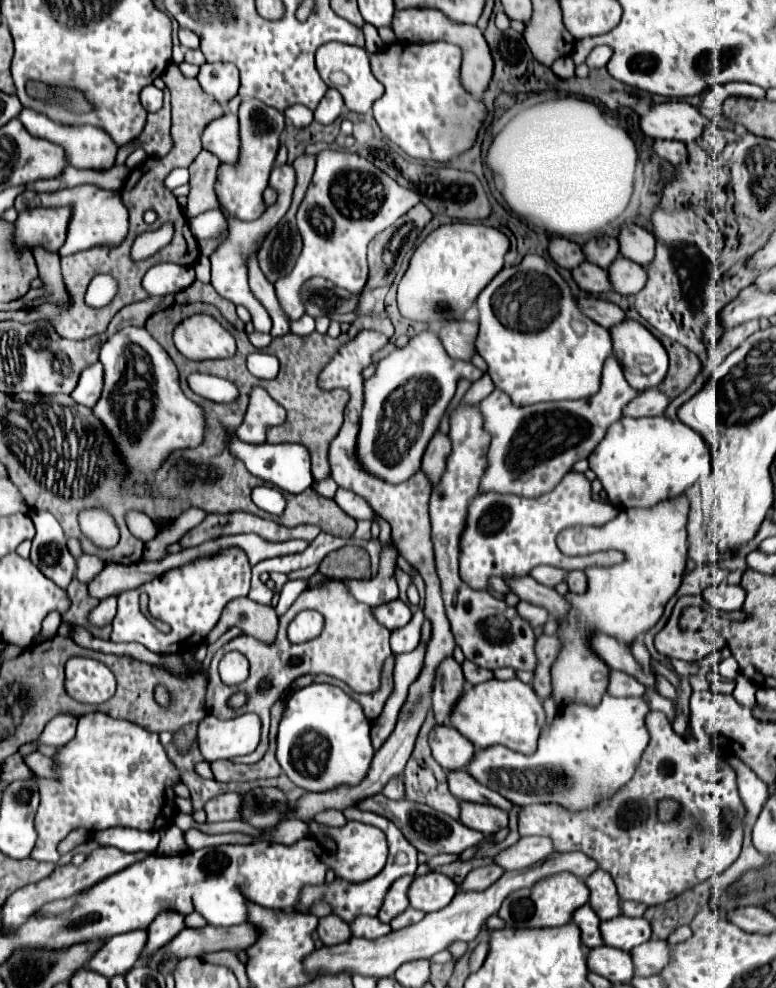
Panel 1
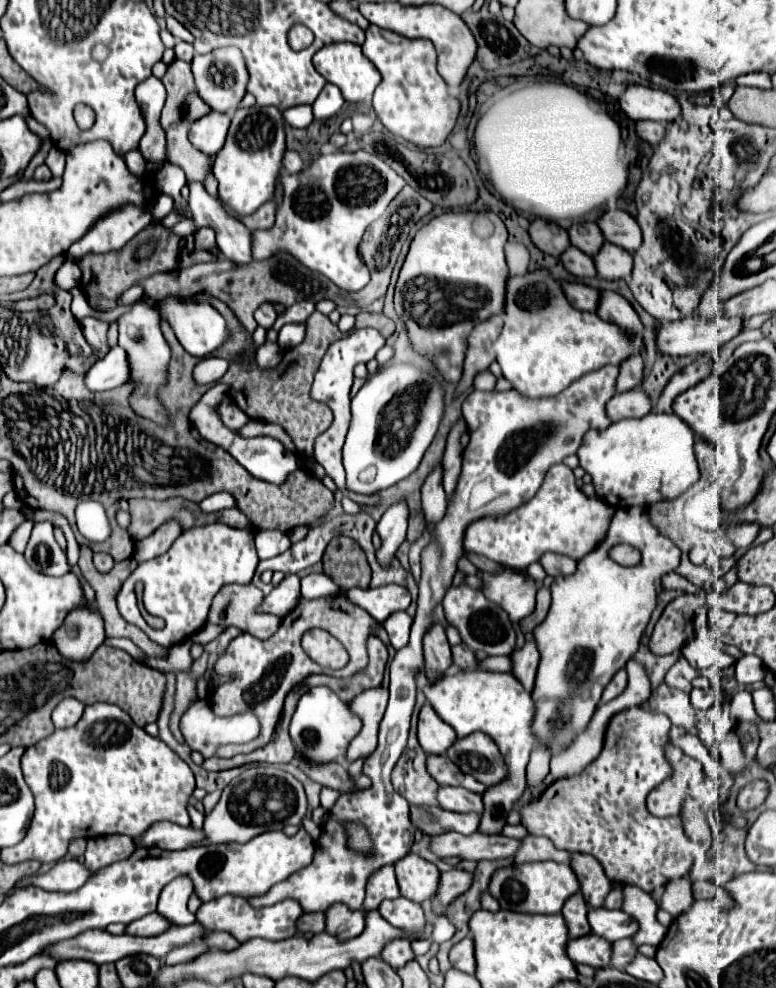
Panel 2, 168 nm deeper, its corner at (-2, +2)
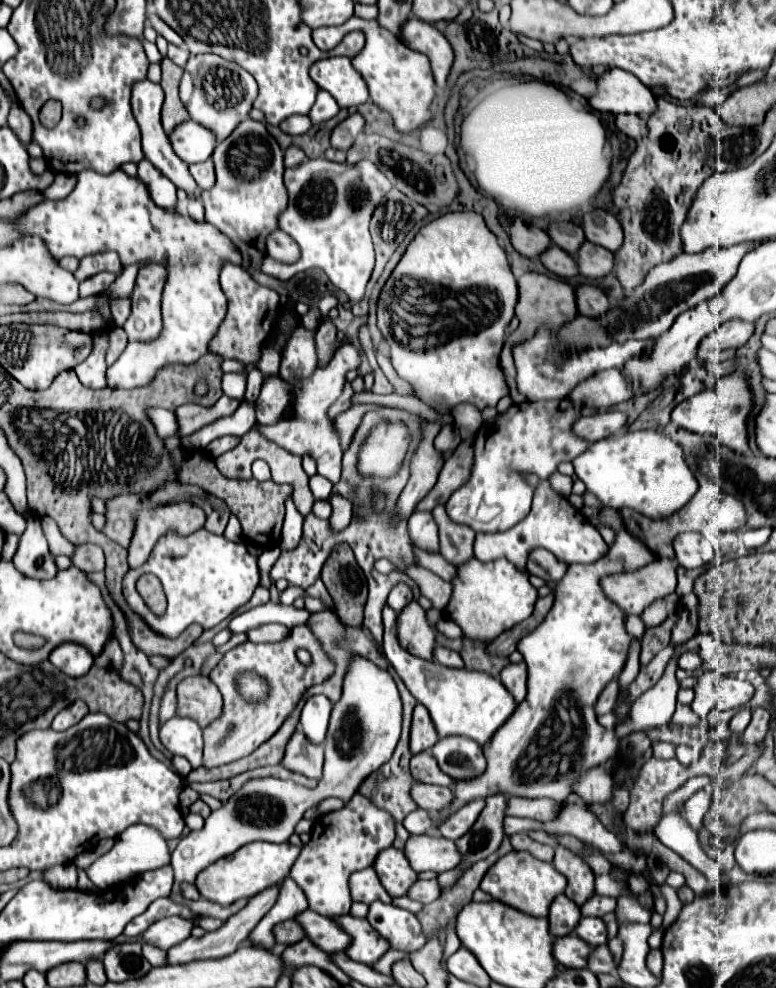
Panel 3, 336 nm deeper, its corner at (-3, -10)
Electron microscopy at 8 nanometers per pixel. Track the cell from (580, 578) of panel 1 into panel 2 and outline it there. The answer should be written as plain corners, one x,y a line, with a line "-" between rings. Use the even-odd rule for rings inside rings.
545,554
545,556
541,556
539,562
545,568
545,572
553,578
555,576
571,576
577,570
577,562
567,556
561,556
561,554

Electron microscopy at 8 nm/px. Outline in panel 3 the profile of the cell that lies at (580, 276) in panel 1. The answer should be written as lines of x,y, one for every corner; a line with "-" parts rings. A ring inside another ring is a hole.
554,244
538,258
550,272
554,272
562,278
570,278
570,276
578,274
578,266
574,264
574,258
568,252
564,252
562,248
554,246

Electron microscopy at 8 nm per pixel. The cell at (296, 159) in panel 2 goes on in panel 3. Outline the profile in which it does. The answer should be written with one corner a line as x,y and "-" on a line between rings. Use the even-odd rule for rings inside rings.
290,146
284,152
284,166
298,166
304,160
304,152
298,146

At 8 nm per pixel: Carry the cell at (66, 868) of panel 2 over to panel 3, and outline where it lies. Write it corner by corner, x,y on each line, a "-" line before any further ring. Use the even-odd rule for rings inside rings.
136,824
136,826
126,828
126,832
122,832
122,836
118,836
114,840
114,848
110,852
106,852
106,856
100,856
94,864
90,864
86,874
96,884
97,889
106,891
118,884
130,882
132,878
136,878
138,874
142,874
146,870
156,870
166,864
170,864
170,854
168,854
164,836
156,828

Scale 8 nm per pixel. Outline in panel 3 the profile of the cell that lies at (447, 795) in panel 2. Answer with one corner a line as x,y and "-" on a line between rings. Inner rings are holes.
414,782
410,796
414,796
414,802
428,812
440,812
452,802
452,790
442,788
442,786
434,786
434,784

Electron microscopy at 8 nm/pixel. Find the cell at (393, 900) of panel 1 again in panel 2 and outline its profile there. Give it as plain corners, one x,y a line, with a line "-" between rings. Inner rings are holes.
385,866
381,870
377,870
369,882
367,882
367,896
365,896
365,904
363,908
369,910
379,910
381,900
395,900
399,894
399,884
397,884
397,876
395,876
395,868

